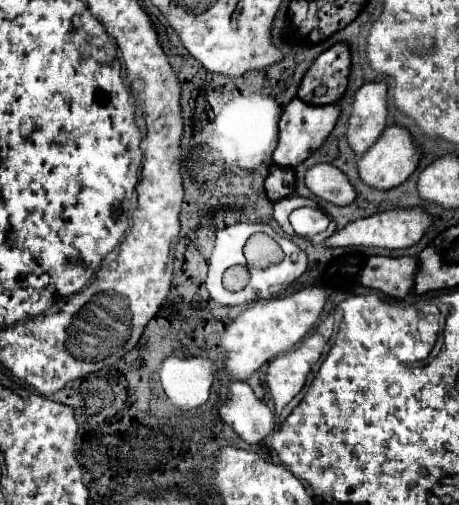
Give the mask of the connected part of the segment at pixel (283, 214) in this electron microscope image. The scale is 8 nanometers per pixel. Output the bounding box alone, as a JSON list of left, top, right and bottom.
[274,196,314,236]

